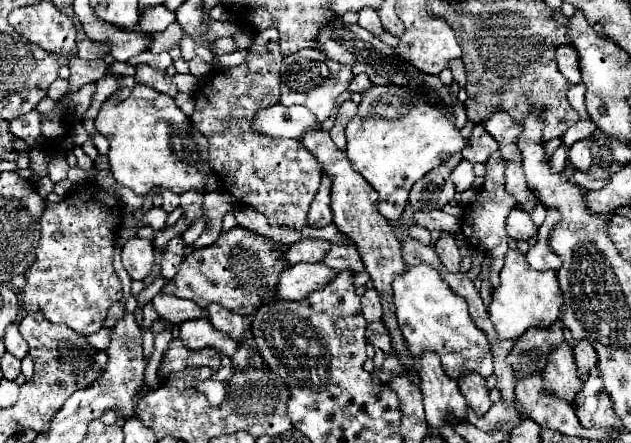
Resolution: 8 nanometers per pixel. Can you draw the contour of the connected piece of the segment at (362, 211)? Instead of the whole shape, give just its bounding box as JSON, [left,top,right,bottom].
[300,129,414,369]

